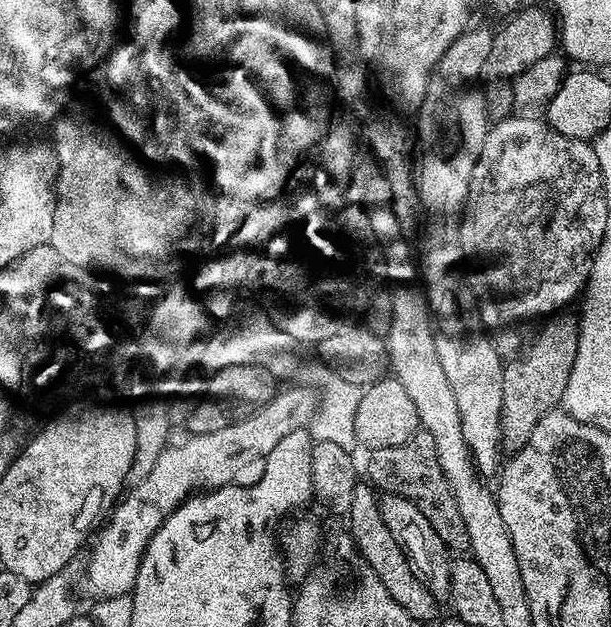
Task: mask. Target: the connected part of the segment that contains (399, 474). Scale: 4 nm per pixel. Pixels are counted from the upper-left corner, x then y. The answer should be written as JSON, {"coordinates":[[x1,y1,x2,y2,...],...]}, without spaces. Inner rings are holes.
{"coordinates":[[419,429,411,438,403,441,403,445,369,451,367,457,369,464,363,467,363,471,364,474,365,471,369,474,368,482,378,492,398,495,411,501,411,505,415,505,415,509,419,509,419,513,423,513,423,517,431,521,431,529,435,529,435,533,443,537,450,552,468,552,467,525,463,525,463,517,459,513,459,505,455,505,451,485,447,485,447,477,443,477,439,453,435,453,435,437,431,437,431,433]]}

